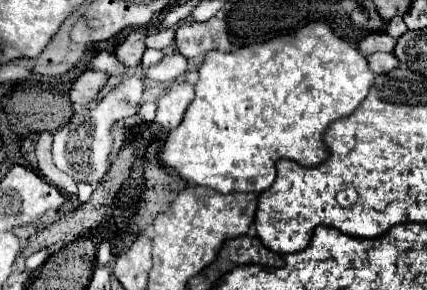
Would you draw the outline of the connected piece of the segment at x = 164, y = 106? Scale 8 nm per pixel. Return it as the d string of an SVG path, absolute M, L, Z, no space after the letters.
M173 83L165 95L161 95L157 103L157 117L155 123L159 123L165 129L175 129L187 111L187 107L193 101L193 87L189 83Z

